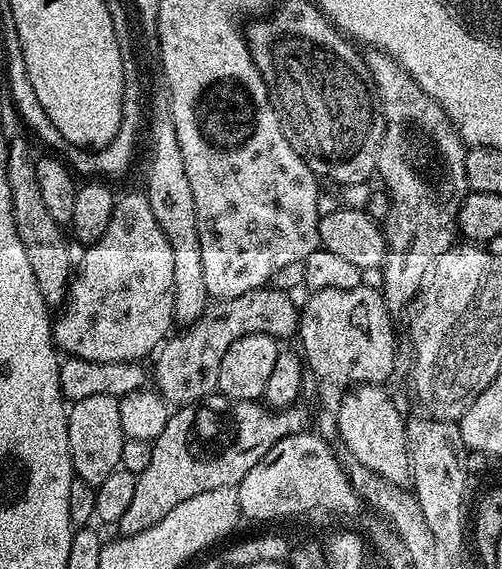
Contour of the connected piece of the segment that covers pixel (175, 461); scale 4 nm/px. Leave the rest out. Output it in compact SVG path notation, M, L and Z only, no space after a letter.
M215 392L210 397L203 398L197 405L181 407L169 415L164 430L153 440L152 461L142 474L137 475L138 483L136 492L132 495L132 504L116 524L117 529L122 529L119 531L126 536L139 534L152 528L152 524L160 524L160 520L164 520L164 516L168 516L168 512L172 512L176 504L192 496L200 496L200 492L237 487L238 482L244 480L244 476L248 476L252 468L256 468L256 464L270 457L270 450L276 443L289 434L300 434L306 429L306 410L302 404L274 409L258 400L232 402Z

